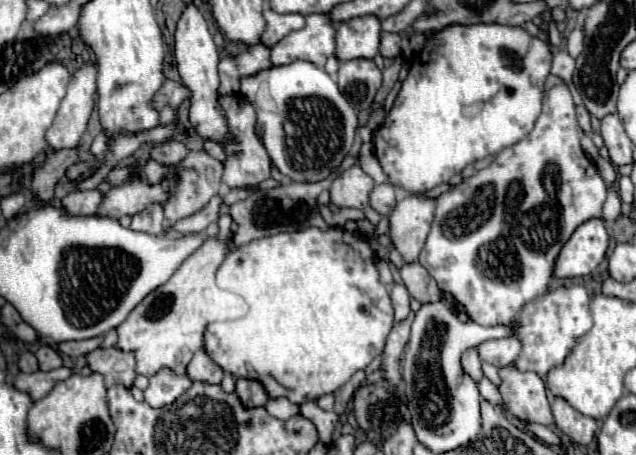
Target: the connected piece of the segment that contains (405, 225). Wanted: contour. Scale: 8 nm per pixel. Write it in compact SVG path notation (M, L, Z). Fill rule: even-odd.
M406 196L390 212L390 232L394 248L402 254L404 264L416 262L418 254L430 232L430 222L434 218L434 200Z

